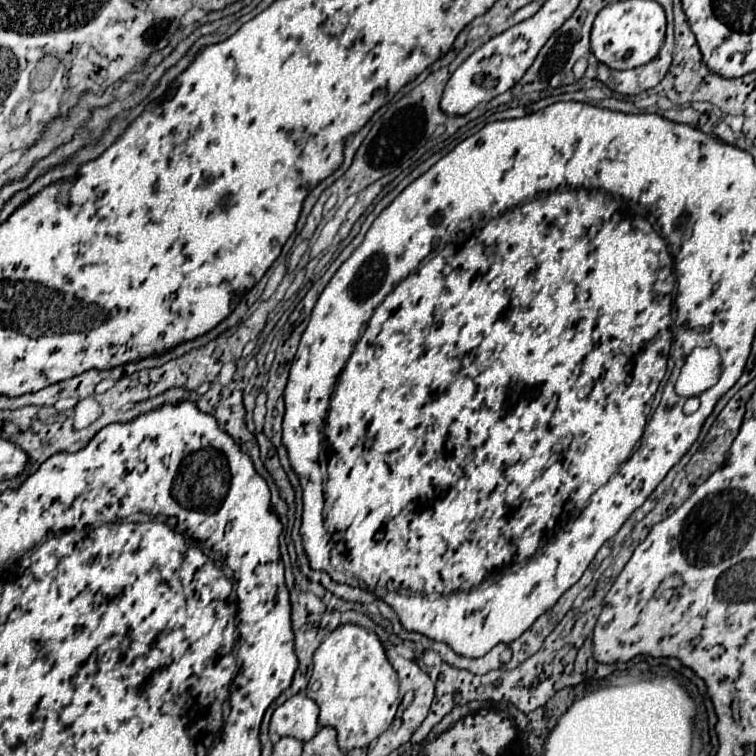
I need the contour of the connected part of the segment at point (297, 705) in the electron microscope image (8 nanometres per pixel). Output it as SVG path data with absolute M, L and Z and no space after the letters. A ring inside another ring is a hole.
M301 692L273 712L269 730L275 730L279 736L293 736L301 742L307 742L319 732L317 716L319 706L307 698L305 692Z

